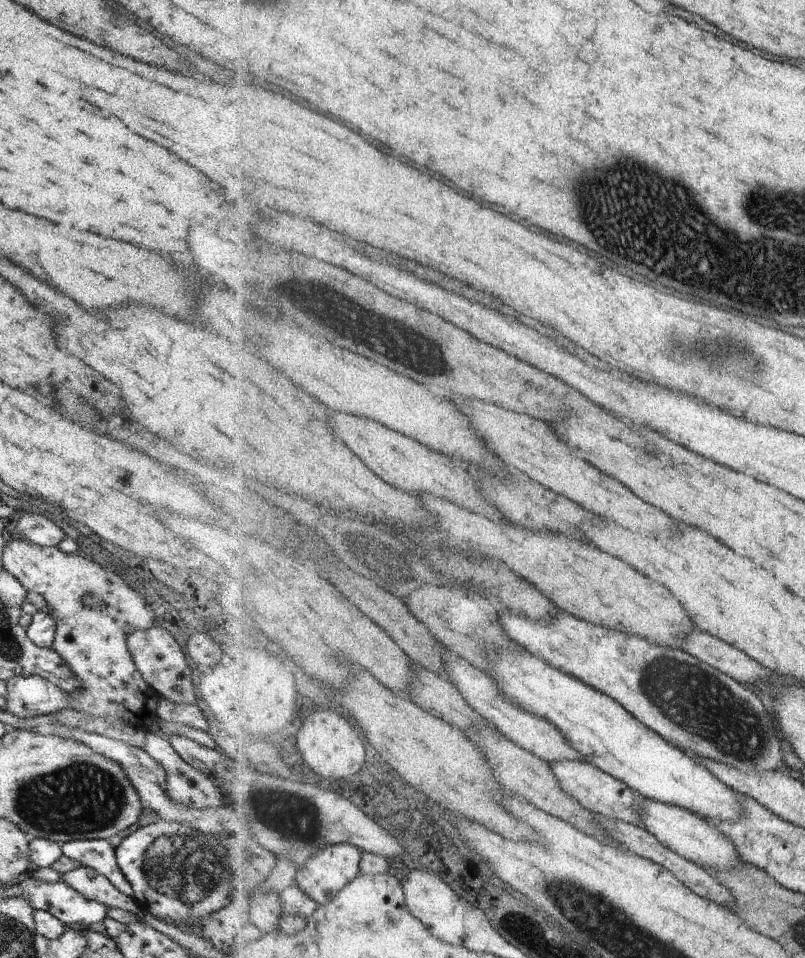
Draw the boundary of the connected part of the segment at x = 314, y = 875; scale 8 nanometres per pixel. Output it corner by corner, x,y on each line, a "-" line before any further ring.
346,842
324,846
320,851
313,853
298,870
298,887
302,888
318,904
325,904
329,900
333,900
347,884
361,873
362,853
363,850

